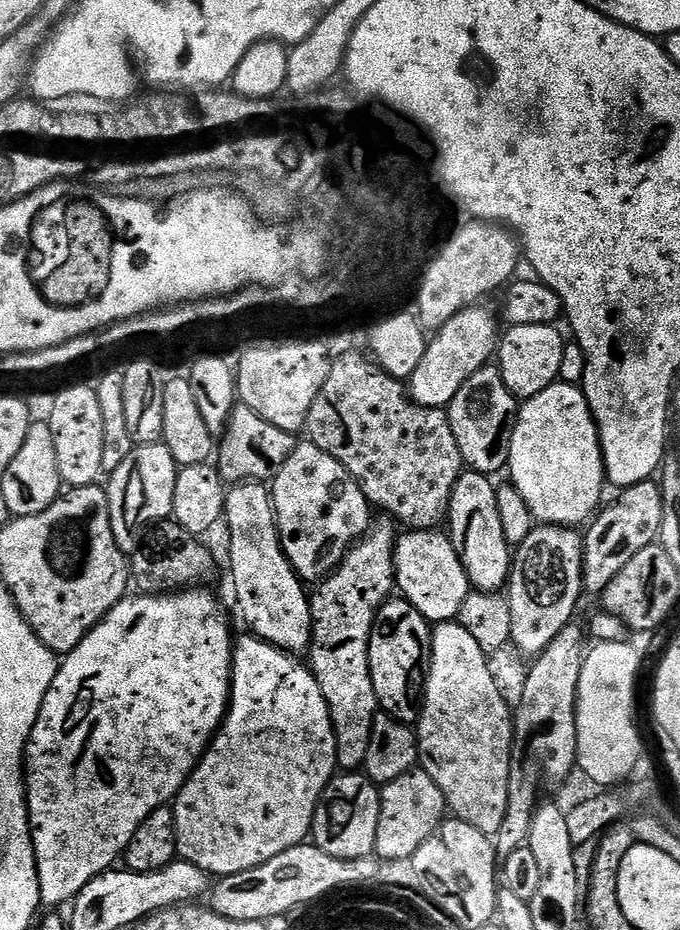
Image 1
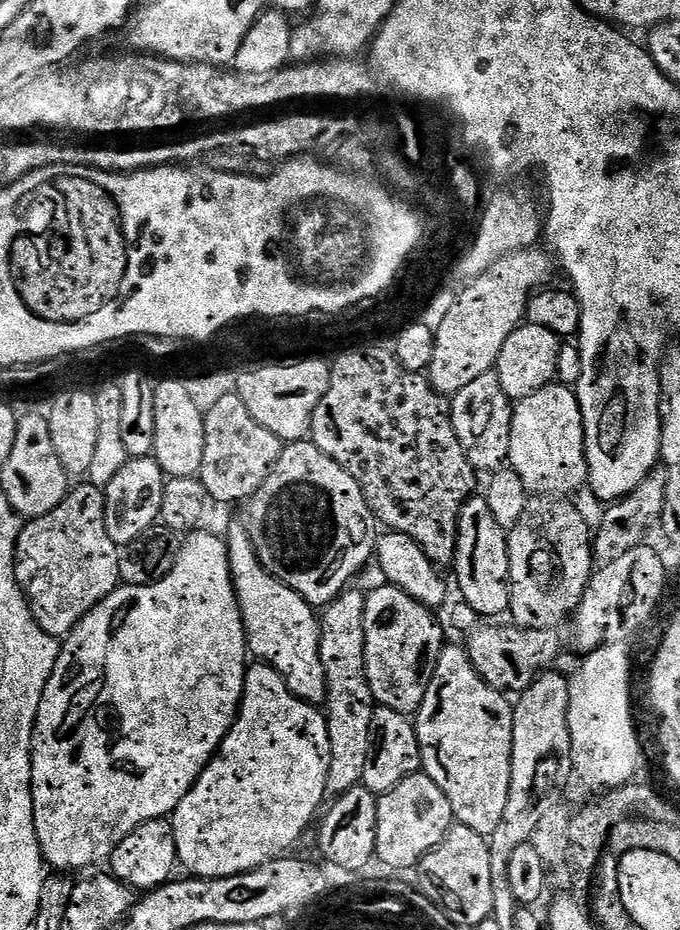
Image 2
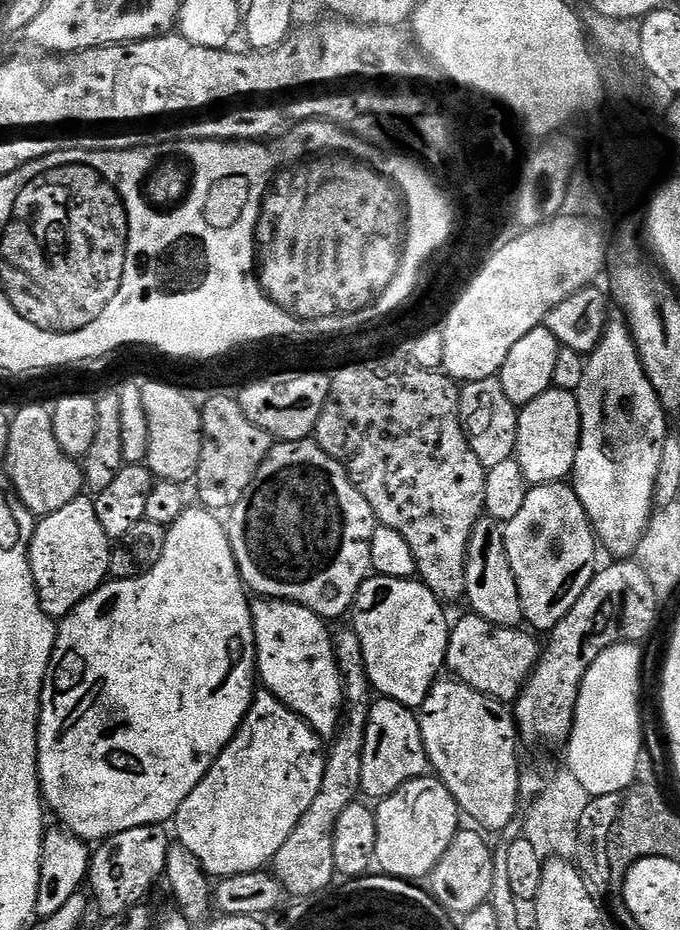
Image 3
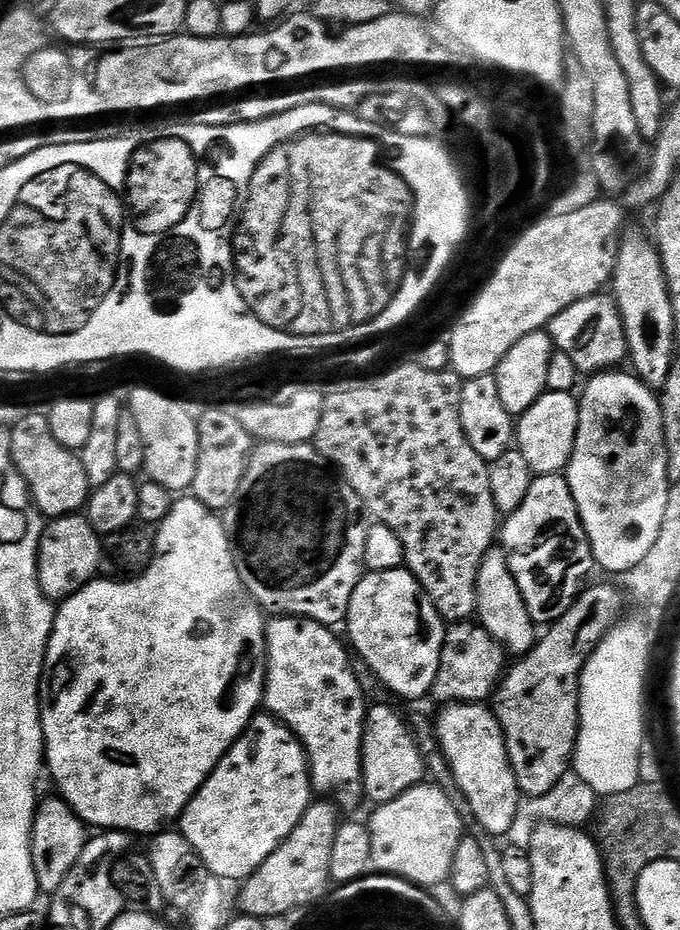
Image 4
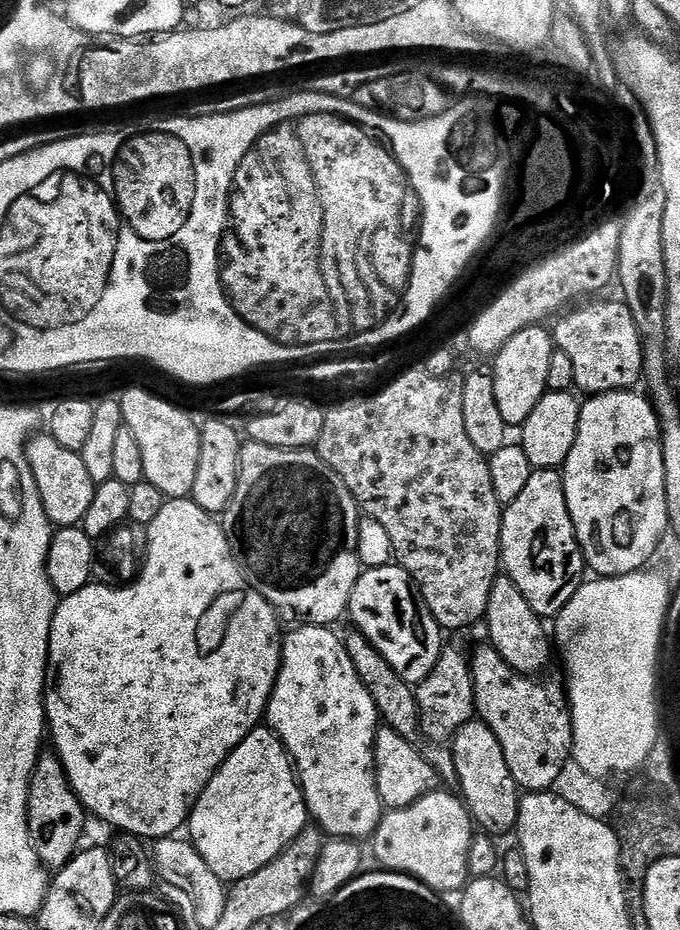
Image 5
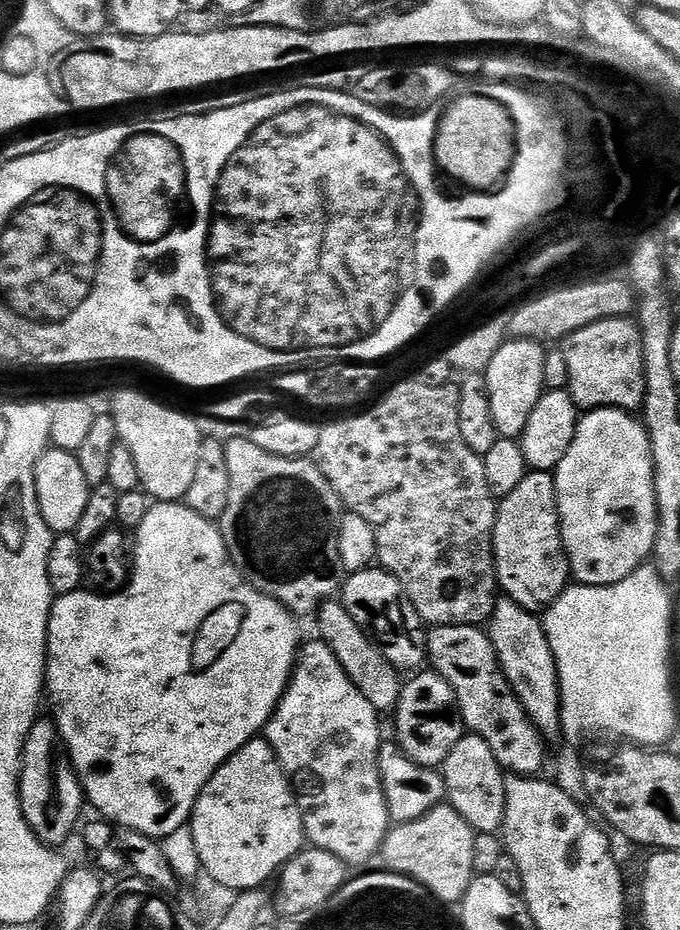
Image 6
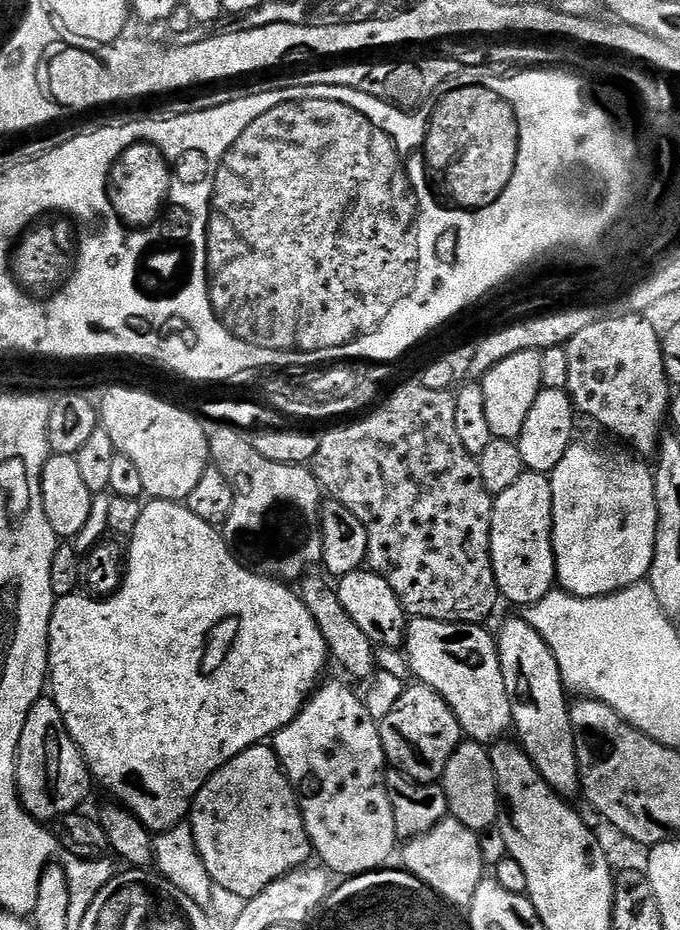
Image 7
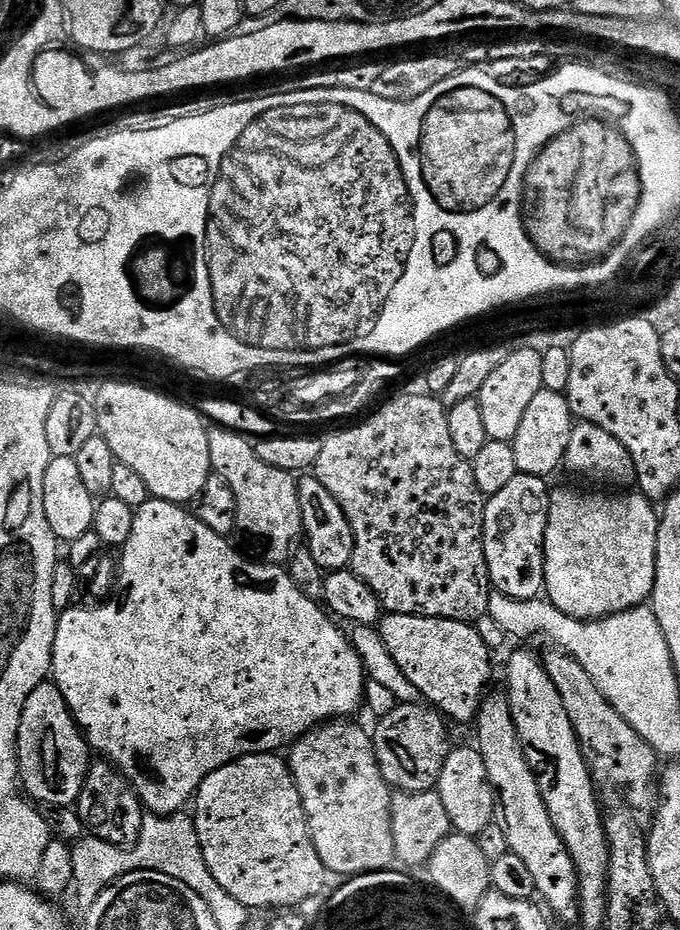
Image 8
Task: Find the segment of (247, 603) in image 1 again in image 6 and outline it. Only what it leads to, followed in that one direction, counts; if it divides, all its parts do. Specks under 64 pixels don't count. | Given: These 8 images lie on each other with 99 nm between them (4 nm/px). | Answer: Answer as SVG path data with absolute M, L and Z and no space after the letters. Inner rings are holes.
M314 638L301 647L292 681L262 733L292 782L307 843L342 858L349 866L364 864L375 856L377 859L390 827L386 794L382 790L382 778L378 770L378 754L382 743L380 719L381 713L347 677L342 663L338 662L330 646L322 639Z

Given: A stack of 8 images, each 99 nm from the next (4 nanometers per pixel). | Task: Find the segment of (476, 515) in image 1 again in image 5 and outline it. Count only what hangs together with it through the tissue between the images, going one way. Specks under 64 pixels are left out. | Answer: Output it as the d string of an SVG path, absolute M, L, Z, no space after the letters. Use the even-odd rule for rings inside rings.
M506 574L497 575L492 589L490 590L488 602L488 636L491 647L495 648L497 654L506 661L514 671L521 676L535 677L548 664L554 648L550 643L550 636L544 633L545 621L530 610L530 602L522 598L522 590L514 586L514 582ZM549 644L549 645L548 645Z

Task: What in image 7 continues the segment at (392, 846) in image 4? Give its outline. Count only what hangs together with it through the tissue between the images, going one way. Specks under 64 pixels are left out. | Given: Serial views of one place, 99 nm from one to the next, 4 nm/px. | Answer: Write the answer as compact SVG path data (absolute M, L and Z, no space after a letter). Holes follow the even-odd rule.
M451 818L438 822L434 830L407 841L399 849L398 860L399 856L404 863L401 864L403 871L416 876L441 899L460 910L467 909L474 898L474 890L478 890L480 883L486 879L479 835Z

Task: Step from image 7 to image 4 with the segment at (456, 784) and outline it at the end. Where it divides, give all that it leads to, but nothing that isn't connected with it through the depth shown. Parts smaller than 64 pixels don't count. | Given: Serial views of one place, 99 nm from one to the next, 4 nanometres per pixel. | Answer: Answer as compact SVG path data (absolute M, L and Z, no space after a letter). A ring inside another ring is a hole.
M449 703L434 720L439 751L444 754L457 784L486 831L495 838L507 837L522 797L506 750L506 738L495 711L487 703Z

